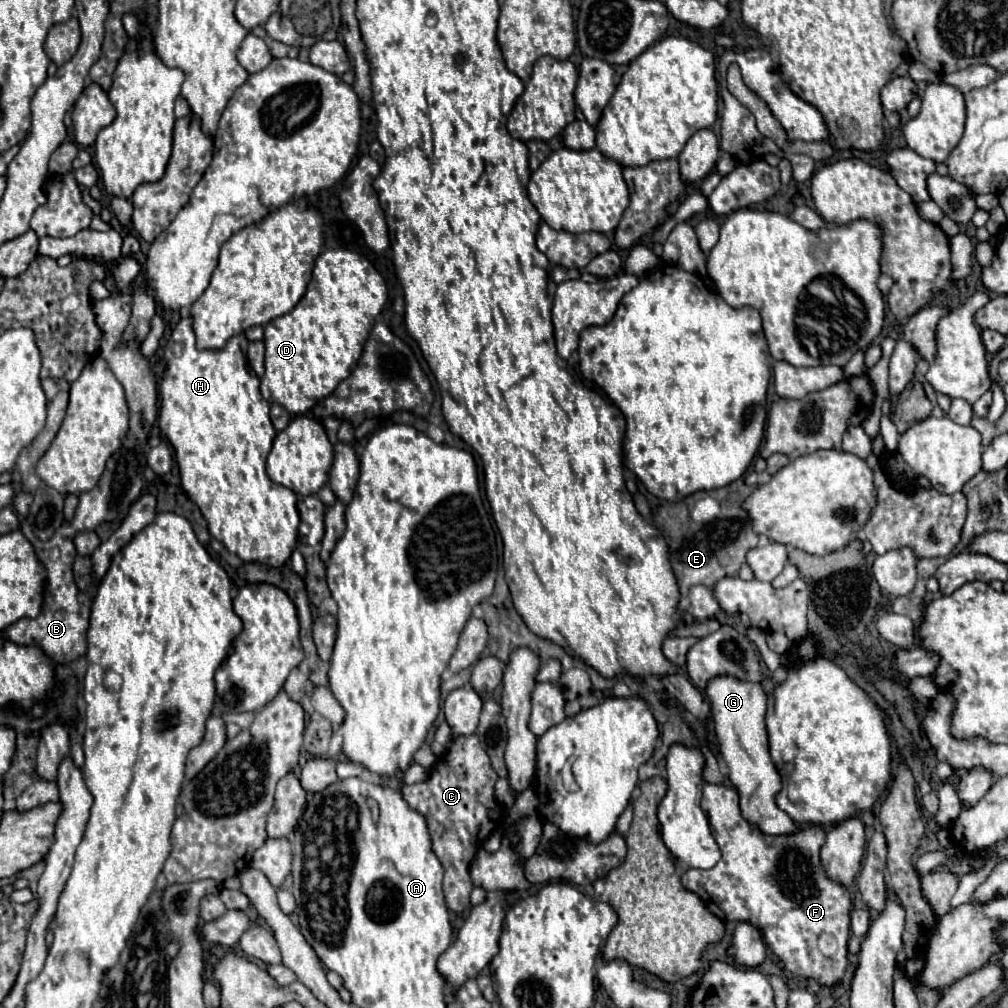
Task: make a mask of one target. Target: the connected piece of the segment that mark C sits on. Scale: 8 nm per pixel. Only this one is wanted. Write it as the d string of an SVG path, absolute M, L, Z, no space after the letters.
M476 735L454 737L452 747L438 757L436 769L430 777L416 785L404 785L402 797L410 809L418 811L430 829L432 851L444 867L444 897L448 909L462 913L470 907L472 881L468 877L468 867L478 851L478 847L488 839L492 829L498 827L500 805L494 799L494 783L498 775L494 773L486 751L480 747Z

